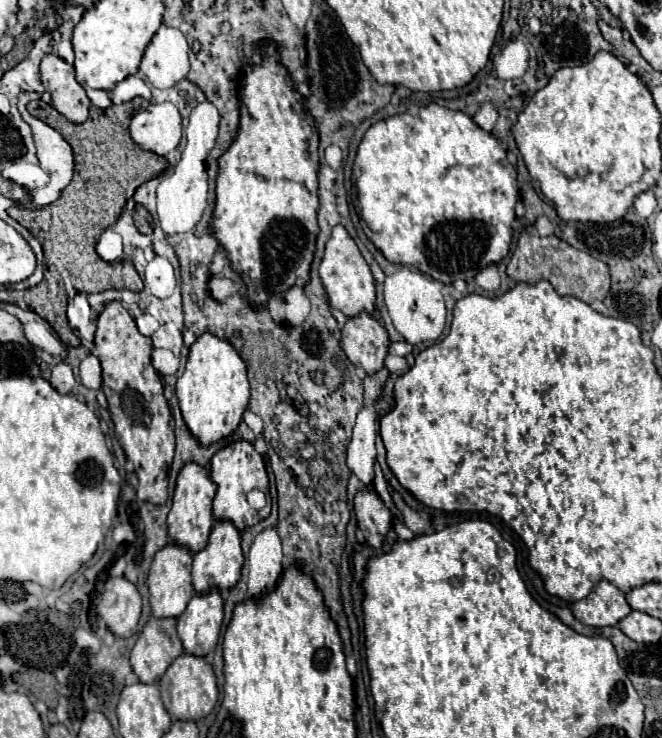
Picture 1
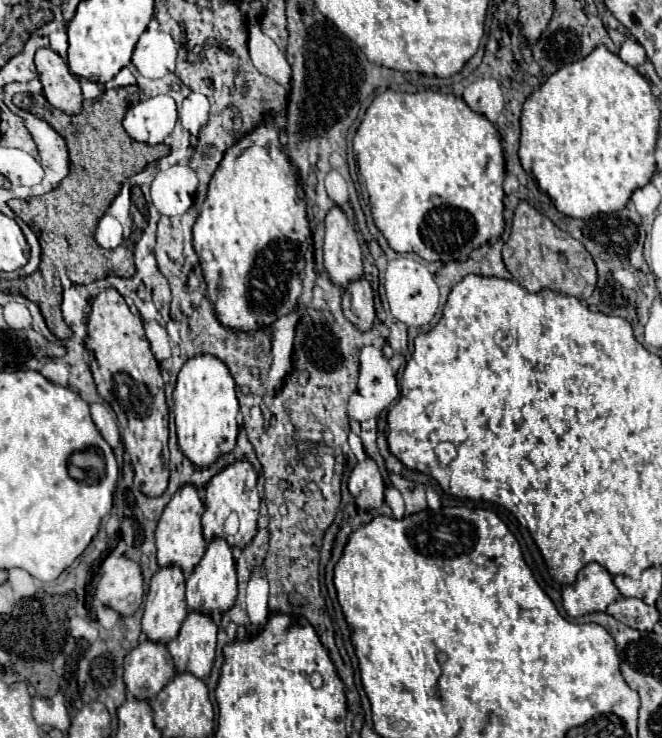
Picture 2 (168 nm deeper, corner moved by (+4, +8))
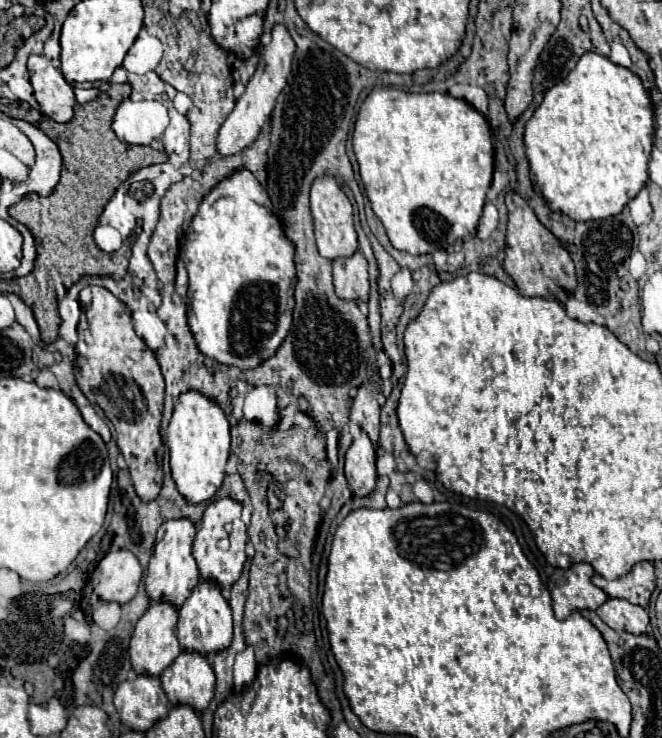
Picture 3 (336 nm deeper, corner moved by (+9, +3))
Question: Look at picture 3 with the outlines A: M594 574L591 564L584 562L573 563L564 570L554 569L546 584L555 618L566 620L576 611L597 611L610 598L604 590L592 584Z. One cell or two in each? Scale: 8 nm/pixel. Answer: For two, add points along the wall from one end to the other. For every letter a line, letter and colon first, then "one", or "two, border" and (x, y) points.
A: one

